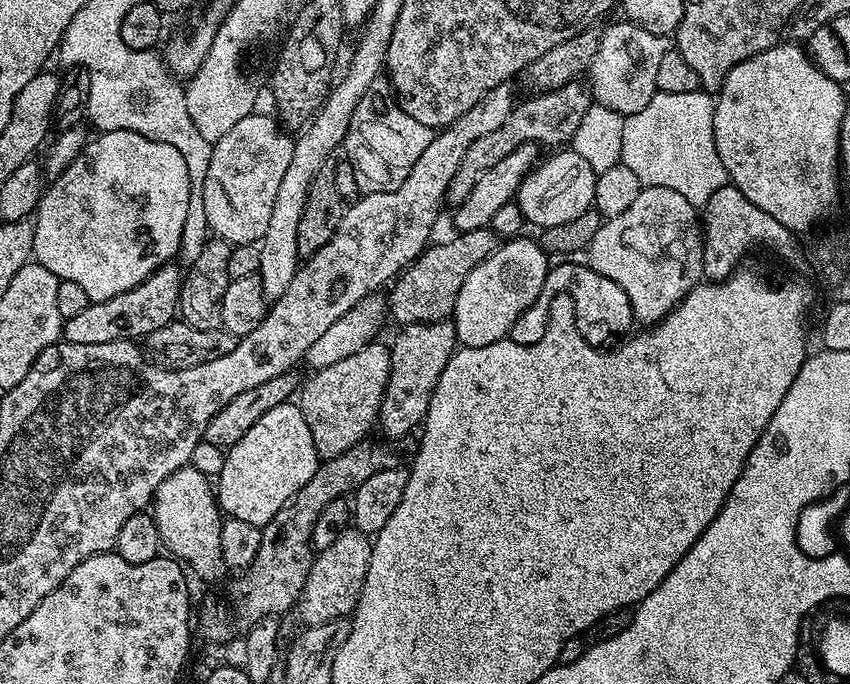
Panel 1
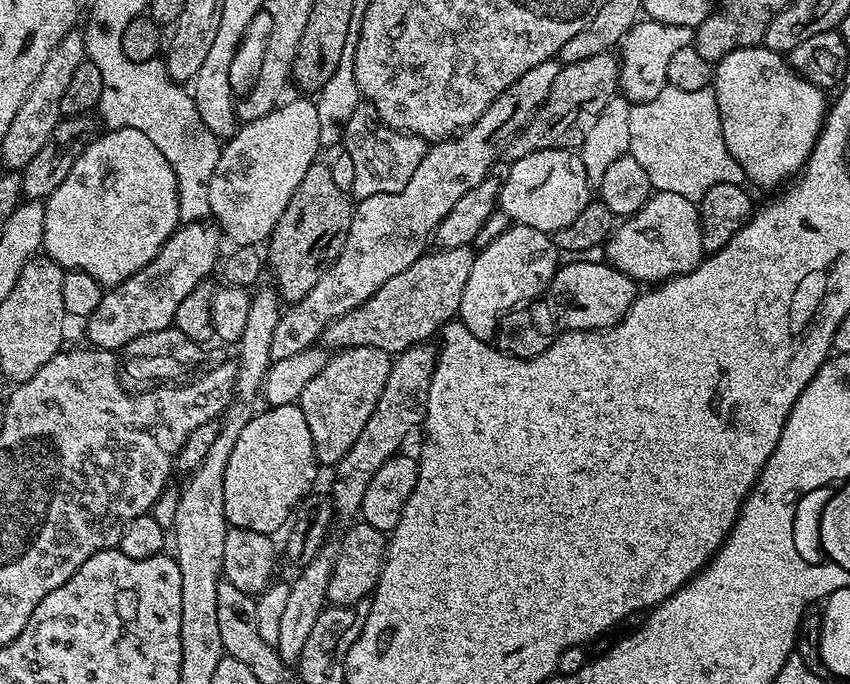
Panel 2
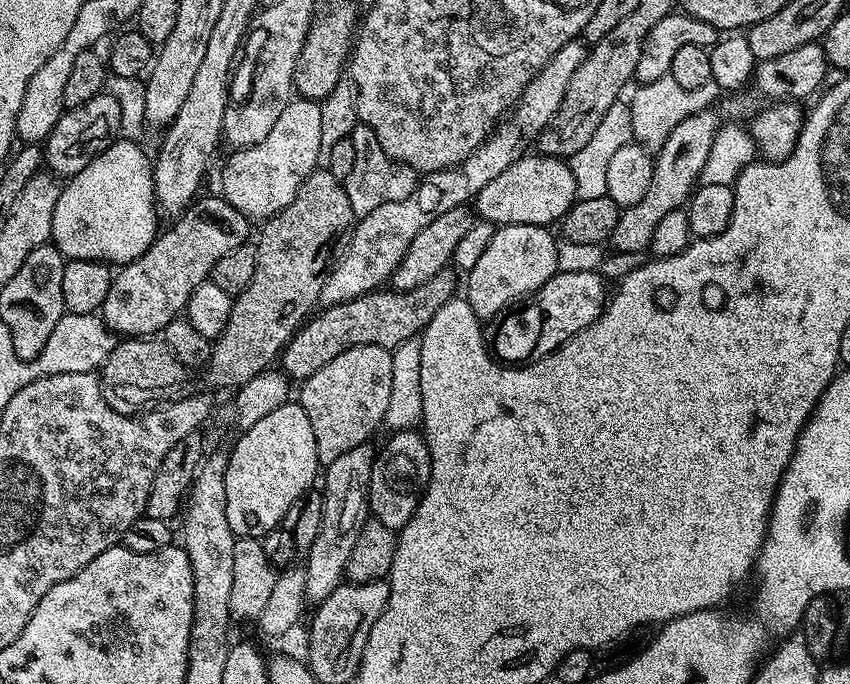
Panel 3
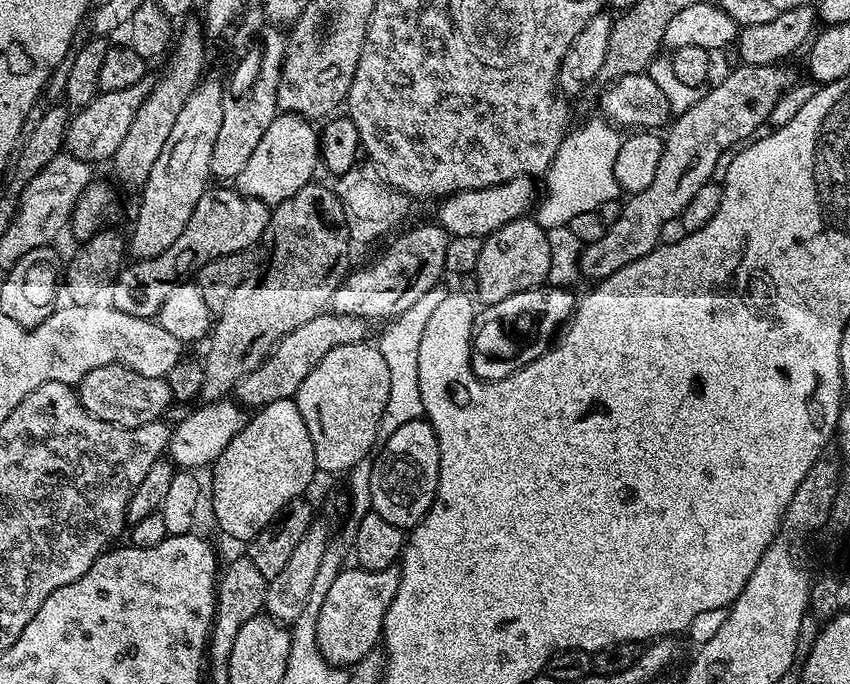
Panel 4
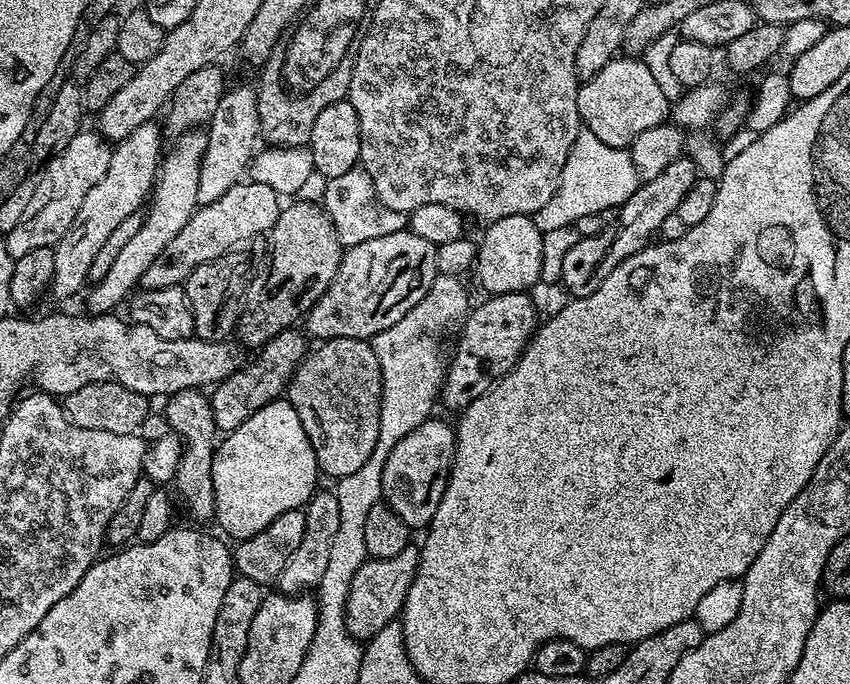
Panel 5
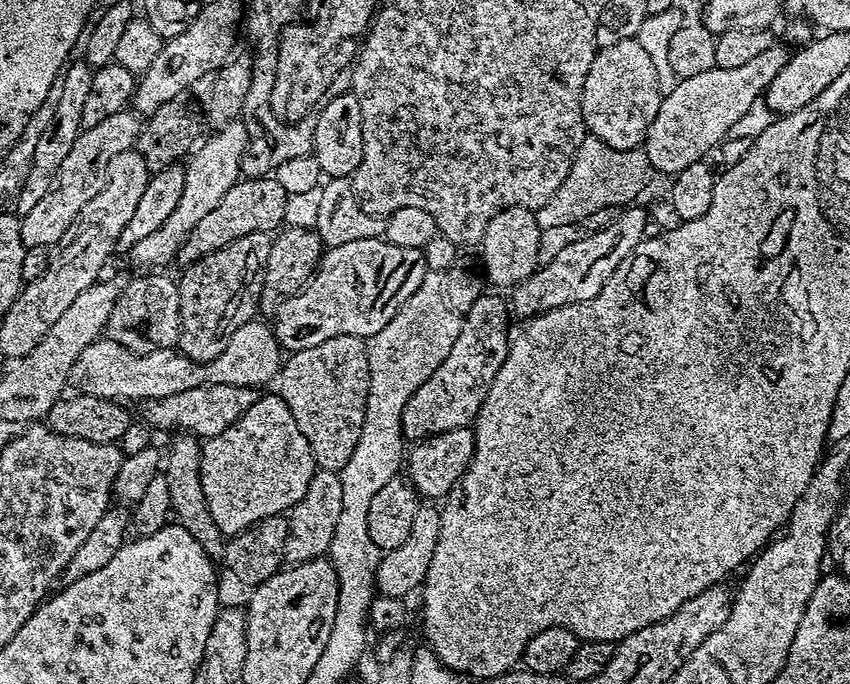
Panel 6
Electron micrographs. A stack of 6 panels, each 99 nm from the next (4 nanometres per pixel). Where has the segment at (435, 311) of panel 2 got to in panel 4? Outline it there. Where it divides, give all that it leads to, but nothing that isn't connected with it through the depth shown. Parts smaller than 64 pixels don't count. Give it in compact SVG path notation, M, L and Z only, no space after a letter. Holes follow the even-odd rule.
M331 310L310 318L310 322L298 326L298 330L290 330L290 334L276 343L274 351L260 365L250 370L246 378L239 380L234 389L235 399L248 410L259 410L270 402L293 399L306 374L310 374L310 370L314 370L314 366L318 366L318 362L322 362L322 358L326 358L334 346L361 343L367 337L364 335L368 328L369 321L361 316L338 316Z

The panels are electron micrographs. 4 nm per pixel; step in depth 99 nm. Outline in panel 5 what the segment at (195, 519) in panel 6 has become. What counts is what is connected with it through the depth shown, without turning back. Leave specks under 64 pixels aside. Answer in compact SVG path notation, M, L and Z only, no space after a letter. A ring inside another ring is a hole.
M191 388L190 390L178 390L177 392L175 392L175 394L173 394L173 396L167 397L167 399L163 401L163 404L164 405L162 405L162 411L164 413L164 417L166 418L166 422L168 423L169 429L175 432L176 435L184 441L184 449L182 450L182 454L180 455L180 461L178 462L178 466L176 467L176 479L174 481L174 489L176 488L177 493L175 492L175 495L178 497L178 500L178 495L180 495L180 500L182 503L184 503L185 510L188 511L194 519L211 521L216 515L216 503L214 502L214 474L212 473L212 454L214 451L214 441L217 439L218 436L218 429L216 427L216 419L214 418L212 402L209 393L199 388Z

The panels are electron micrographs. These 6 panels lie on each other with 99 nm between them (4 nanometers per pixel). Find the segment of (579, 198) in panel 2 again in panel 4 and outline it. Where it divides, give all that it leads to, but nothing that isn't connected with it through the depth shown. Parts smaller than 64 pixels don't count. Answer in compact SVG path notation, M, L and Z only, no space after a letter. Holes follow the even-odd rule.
M519 176L518 178L510 178L510 182L502 182L493 188L454 192L451 196L443 197L439 201L440 217L438 217L438 223L449 237L478 236L483 238L488 236L494 230L506 226L511 220L521 219L527 213L524 211L528 207L528 211L533 207L538 196L538 188L532 184L535 184L533 177Z

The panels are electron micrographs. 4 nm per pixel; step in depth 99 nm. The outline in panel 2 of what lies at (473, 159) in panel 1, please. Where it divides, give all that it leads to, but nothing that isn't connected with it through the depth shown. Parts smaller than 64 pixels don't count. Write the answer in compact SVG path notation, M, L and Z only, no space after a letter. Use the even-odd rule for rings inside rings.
M612 52L594 54L594 58L563 65L558 78L554 78L554 86L550 86L550 94L546 94L546 102L536 109L527 126L503 145L503 159L505 156L505 161L511 162L538 150L579 149L586 134L590 134L590 126L594 126L594 118L598 118L606 102L617 95L619 83L620 61Z

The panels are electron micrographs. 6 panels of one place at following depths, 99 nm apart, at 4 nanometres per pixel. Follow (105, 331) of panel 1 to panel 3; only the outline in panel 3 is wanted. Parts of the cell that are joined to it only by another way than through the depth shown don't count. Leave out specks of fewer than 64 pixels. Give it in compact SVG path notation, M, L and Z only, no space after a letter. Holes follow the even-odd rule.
M201 195L199 199L188 205L179 216L171 221L168 229L157 235L156 241L138 258L123 265L113 275L110 294L106 294L106 302L100 307L99 315L104 325L120 338L152 338L163 333L166 325L177 319L187 309L190 294L194 294L196 287L211 277L214 262L218 258L230 254L238 246L249 243L248 227L250 221L238 210L234 210L223 195Z

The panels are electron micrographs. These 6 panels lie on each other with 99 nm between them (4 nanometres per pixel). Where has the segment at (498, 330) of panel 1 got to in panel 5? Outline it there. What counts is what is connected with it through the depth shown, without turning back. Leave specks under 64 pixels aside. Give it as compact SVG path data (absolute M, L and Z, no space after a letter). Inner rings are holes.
M505 212L497 217L485 232L483 229L479 233L480 245L474 276L480 279L481 286L492 296L528 292L541 283L543 233L538 230L533 217L517 212Z

